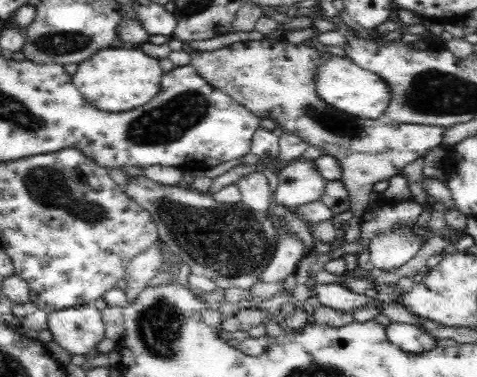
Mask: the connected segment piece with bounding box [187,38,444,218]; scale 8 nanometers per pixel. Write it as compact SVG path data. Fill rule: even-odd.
M263 38L234 42L218 50L190 50L187 54L191 65L208 84L245 106L260 121L268 119L275 122L283 134L297 136L308 146L321 150L322 155L331 156L336 160L340 169L339 179L344 183L349 196L349 211L352 216L362 218L366 214L374 196L371 191L374 184L398 175L406 164L424 157L430 148L441 146L441 132L444 128L423 124L398 124L394 121L384 121L384 118L378 120L360 118L326 103L316 89L318 84L316 70L324 66L328 60L334 59L335 55L328 50L319 50L315 46L310 46L306 41L296 45L285 39Z

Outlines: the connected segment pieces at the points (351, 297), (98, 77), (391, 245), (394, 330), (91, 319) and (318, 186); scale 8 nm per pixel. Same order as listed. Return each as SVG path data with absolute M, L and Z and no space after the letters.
M320 284L315 289L318 301L322 303L322 307L338 310L344 313L352 314L357 308L372 304L378 306L374 298L367 299L364 295L354 294L344 284Z
M107 47L77 65L69 78L91 105L117 113L148 102L157 93L163 74L158 60L149 58L140 48Z
M400 228L388 234L376 236L369 247L369 262L374 268L390 273L399 270L420 250L421 243L412 228Z
M392 323L387 327L390 342L400 350L421 353L438 346L438 339L414 326Z
M93 303L56 310L48 314L52 340L71 356L88 354L105 338L105 325Z
M301 161L288 165L281 171L273 191L272 202L276 206L293 208L319 200L326 180L313 169L313 161Z

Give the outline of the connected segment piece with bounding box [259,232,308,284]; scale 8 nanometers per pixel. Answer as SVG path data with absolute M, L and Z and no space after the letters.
M278 232L279 246L272 263L260 274L259 280L264 284L284 283L290 275L296 274L298 267L304 264L308 253L296 236L287 237Z

